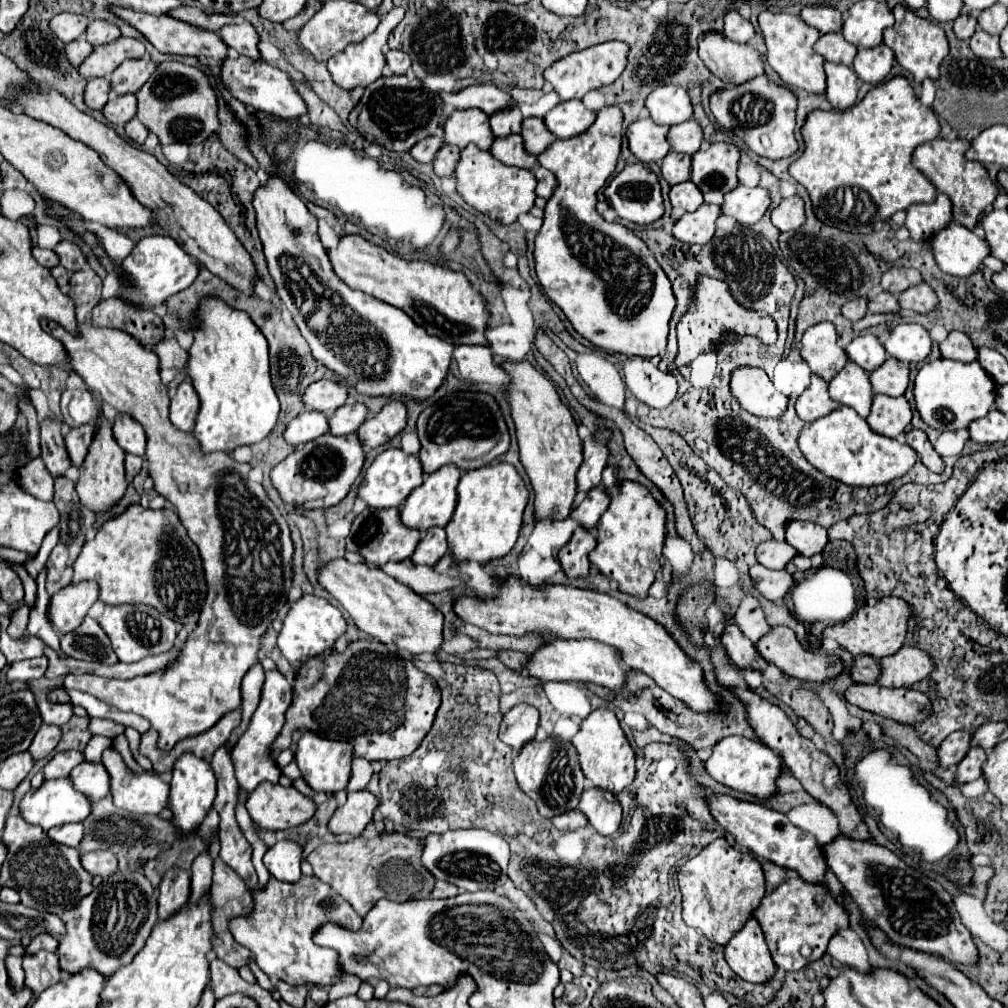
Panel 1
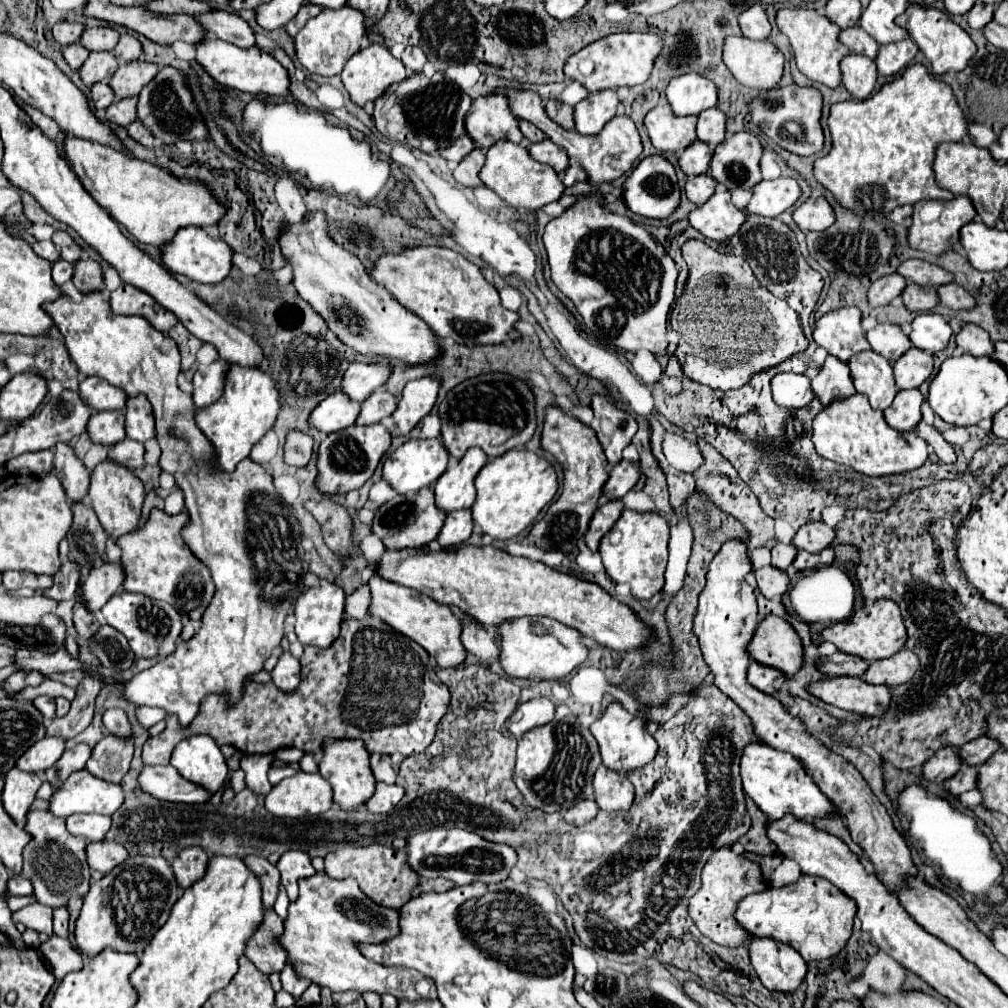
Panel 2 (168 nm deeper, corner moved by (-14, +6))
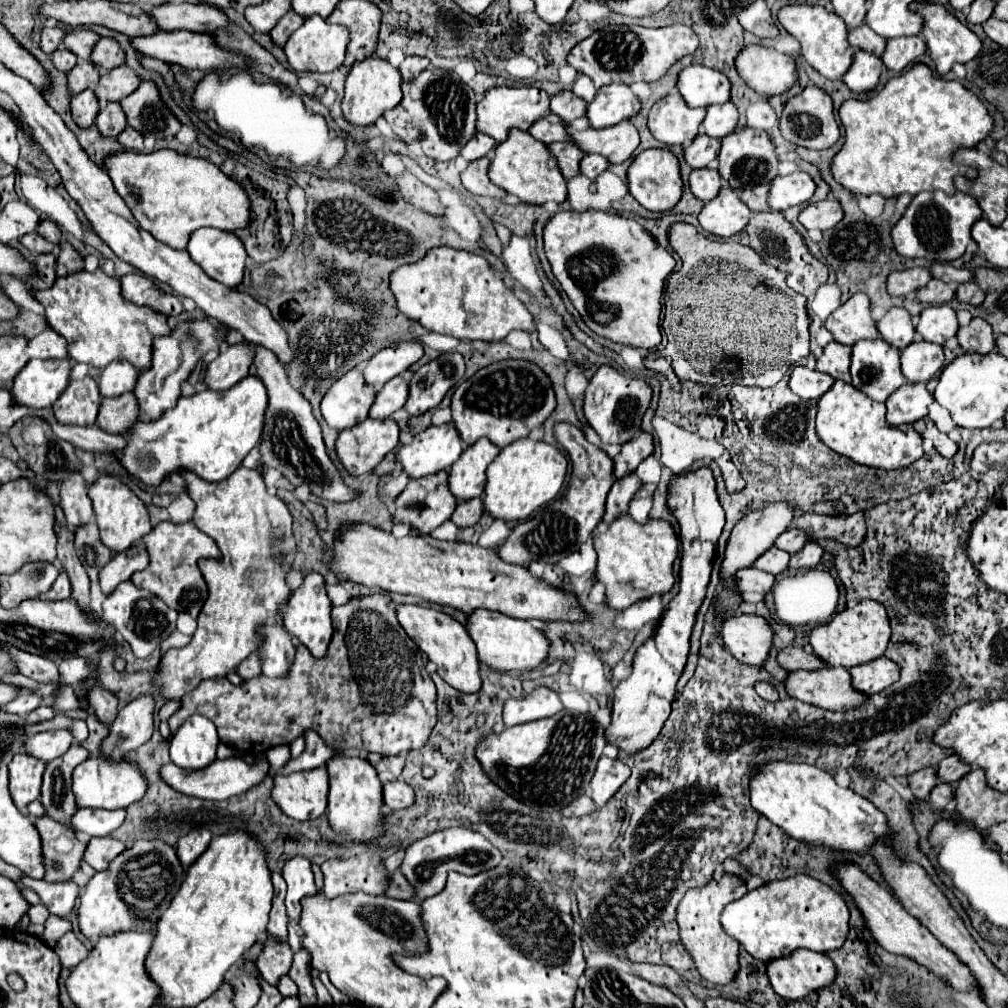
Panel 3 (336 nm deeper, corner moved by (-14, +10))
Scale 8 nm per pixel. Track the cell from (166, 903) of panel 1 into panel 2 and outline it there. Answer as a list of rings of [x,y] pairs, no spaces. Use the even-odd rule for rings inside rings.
[[[192,846],[192,848],[182,850],[172,862],[172,870],[174,870],[174,876],[180,884],[180,888],[188,888],[194,882],[198,882],[206,874],[208,860],[210,858],[202,848]]]

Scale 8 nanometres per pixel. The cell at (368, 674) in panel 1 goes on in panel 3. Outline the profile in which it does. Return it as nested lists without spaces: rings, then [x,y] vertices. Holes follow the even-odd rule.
[[[386,594],[354,596],[346,604],[332,608],[332,624],[334,634],[328,656],[322,660],[310,658],[308,650],[300,646],[286,678],[256,676],[238,686],[230,684],[224,676],[202,680],[196,690],[182,698],[182,708],[170,718],[168,724],[172,734],[190,714],[202,714],[216,724],[224,744],[250,756],[264,754],[276,744],[290,744],[308,728],[316,730],[326,744],[344,754],[350,754],[350,750],[366,750],[380,756],[398,756],[402,750],[422,748],[436,724],[436,688],[424,670],[424,654],[418,650],[416,642],[404,634],[396,620],[392,598]]]

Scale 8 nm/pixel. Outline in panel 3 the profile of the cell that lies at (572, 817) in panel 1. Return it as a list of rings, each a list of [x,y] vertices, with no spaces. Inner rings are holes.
[[[578,796],[574,802],[570,802],[570,806],[566,806],[562,810],[564,816],[586,816],[590,812],[596,810],[596,804],[592,802],[592,798],[588,796]]]

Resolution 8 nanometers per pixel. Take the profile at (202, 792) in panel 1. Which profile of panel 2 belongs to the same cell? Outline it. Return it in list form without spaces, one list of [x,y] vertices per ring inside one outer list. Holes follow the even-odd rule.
[[[192,736],[180,742],[170,762],[188,782],[216,792],[222,788],[228,766],[226,758],[210,736]]]

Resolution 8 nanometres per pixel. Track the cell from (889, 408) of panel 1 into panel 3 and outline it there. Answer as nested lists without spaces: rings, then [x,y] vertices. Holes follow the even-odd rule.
[[[906,382],[888,398],[888,424],[912,424],[924,416],[928,416],[928,406],[934,402],[934,396],[926,390],[926,384],[910,384]]]

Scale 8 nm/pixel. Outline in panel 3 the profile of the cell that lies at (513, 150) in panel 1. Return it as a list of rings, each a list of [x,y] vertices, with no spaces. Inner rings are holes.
[[[572,140],[566,142],[554,142],[550,144],[550,152],[554,154],[554,158],[560,164],[560,170],[564,174],[564,178],[574,178],[580,174],[580,162],[586,156],[576,144],[572,144]]]

